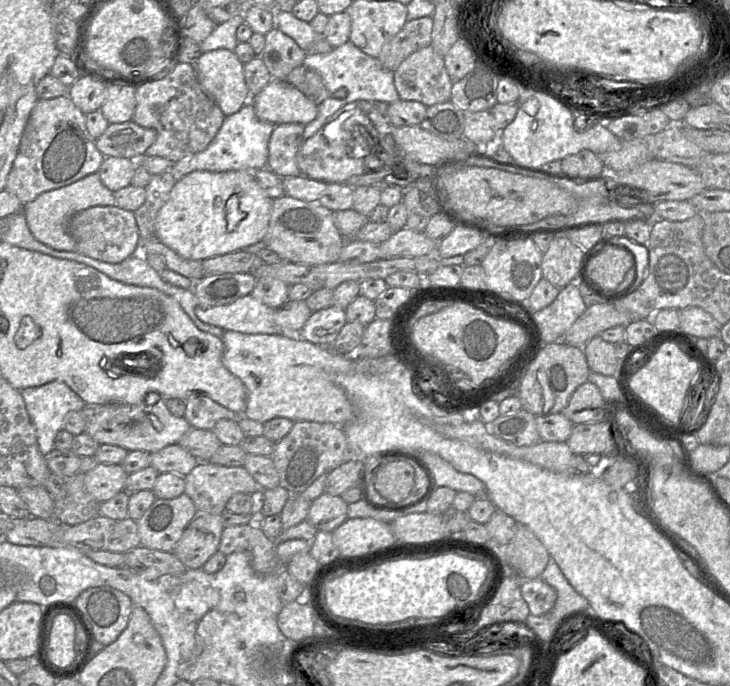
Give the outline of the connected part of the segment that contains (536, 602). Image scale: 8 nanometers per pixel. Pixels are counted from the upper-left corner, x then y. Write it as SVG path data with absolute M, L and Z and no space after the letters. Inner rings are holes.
M540 577L521 581L521 594L530 614L540 616L549 612L557 599L556 590Z

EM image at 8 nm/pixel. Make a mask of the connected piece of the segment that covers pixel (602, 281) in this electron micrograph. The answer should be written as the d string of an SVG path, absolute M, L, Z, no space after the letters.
M614 245L603 247L587 267L589 277L605 290L620 290L627 286L636 272L634 258Z

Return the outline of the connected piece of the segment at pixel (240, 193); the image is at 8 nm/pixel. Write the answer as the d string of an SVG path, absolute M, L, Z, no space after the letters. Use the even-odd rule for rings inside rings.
M193 171L178 179L155 221L155 237L188 260L225 255L263 240L272 199L258 185L252 171Z

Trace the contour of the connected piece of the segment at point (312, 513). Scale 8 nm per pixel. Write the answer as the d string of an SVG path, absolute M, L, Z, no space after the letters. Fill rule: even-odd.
M323 493L311 503L308 520L318 531L333 532L348 519L348 504L340 497Z

